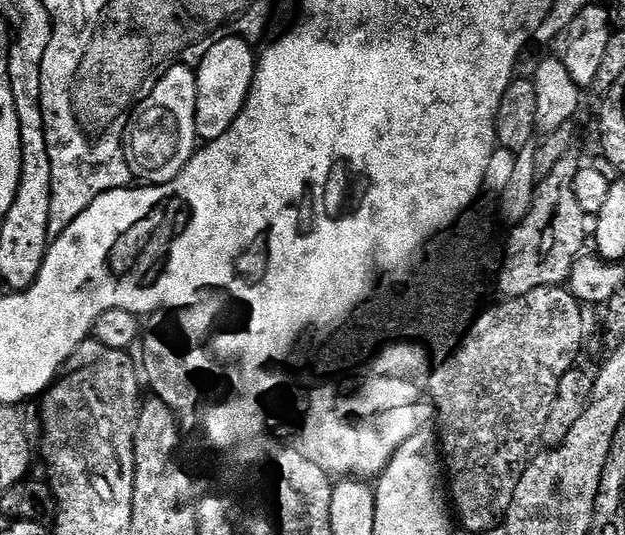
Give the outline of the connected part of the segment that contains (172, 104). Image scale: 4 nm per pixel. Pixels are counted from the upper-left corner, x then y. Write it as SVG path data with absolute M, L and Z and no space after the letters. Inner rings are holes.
M175 64L171 70L163 73L161 80L132 109L127 123L124 125L123 147L125 149L125 161L129 167L129 175L134 181L150 184L166 184L171 178L178 176L187 166L195 149L198 147L197 131L193 122L193 105L196 103L197 73L188 64Z

